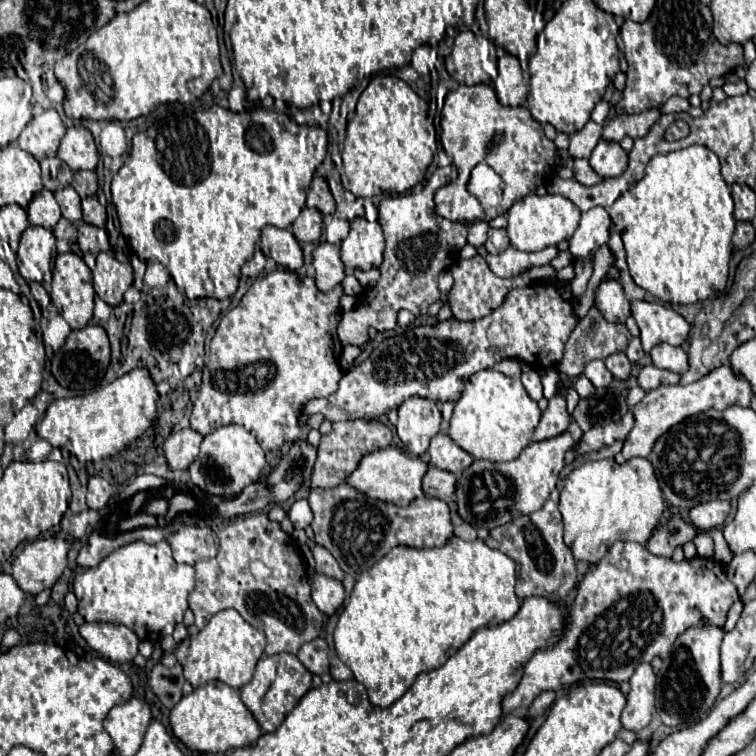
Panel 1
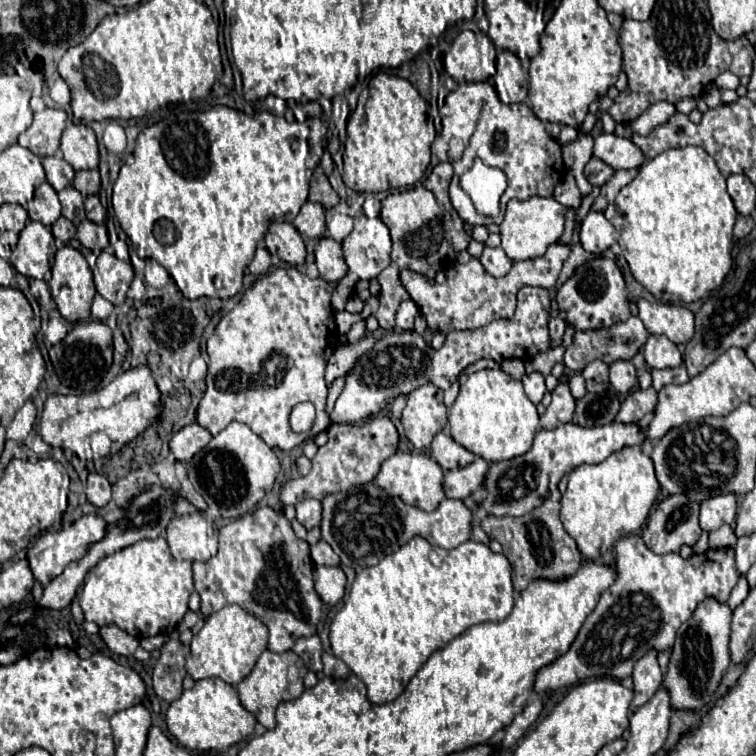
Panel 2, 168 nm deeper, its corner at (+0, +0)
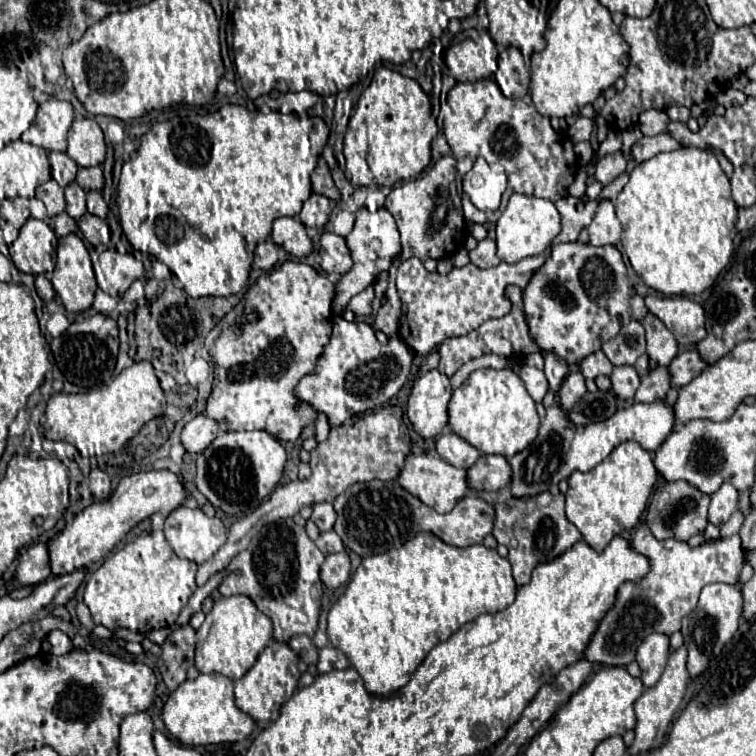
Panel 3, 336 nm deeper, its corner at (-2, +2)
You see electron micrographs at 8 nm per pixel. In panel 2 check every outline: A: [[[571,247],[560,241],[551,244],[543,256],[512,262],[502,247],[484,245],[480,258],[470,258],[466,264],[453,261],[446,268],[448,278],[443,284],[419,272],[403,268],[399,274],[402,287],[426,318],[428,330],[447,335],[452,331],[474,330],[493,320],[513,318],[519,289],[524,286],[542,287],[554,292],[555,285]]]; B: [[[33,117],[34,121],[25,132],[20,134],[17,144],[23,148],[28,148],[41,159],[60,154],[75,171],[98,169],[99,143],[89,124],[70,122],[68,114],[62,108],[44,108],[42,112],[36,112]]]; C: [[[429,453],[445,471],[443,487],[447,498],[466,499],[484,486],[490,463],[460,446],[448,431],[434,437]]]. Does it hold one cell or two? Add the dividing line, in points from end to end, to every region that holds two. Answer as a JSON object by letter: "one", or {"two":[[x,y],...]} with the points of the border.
{"A":{"two":[[478,259],[479,263],[491,275],[496,277],[504,275],[513,262]]},"B":{"two":[[71,122],[61,133],[58,149],[60,153]]},"C":{"two":[[475,458],[466,465],[445,471]]}}

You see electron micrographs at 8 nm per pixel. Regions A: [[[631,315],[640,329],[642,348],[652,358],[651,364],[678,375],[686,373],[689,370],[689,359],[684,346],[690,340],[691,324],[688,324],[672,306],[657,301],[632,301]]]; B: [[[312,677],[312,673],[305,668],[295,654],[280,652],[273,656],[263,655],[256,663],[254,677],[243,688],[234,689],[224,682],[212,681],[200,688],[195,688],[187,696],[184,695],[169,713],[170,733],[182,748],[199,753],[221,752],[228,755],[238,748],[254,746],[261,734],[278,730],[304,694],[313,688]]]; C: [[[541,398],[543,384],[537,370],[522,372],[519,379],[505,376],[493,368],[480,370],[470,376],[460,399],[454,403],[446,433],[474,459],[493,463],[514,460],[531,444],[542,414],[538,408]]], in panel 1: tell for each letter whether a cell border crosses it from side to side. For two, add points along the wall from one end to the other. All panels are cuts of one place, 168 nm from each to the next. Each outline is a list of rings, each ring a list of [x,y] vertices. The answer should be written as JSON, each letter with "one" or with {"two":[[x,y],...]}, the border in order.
{"A":{"two":[[683,347],[664,342],[658,343],[649,354]]},"B":{"two":[[239,689],[241,701],[263,732]]},"C":{"two":[[520,378],[524,390],[537,402]]}}

